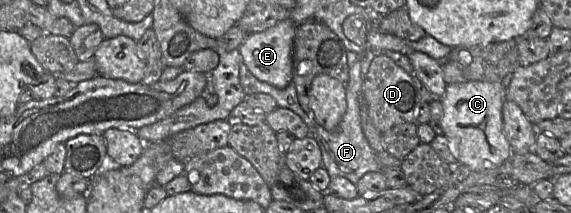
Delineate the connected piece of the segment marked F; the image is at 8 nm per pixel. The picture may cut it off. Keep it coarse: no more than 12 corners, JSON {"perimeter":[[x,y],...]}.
{"perimeter":[[366,50],[350,68],[347,111],[336,131],[313,118],[310,137],[331,177],[357,184],[383,165],[361,126]]}

